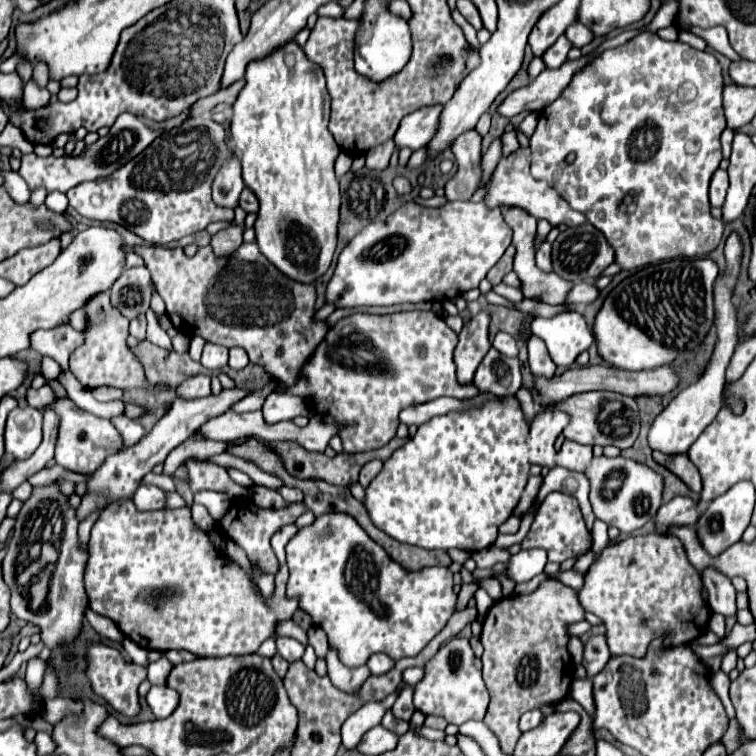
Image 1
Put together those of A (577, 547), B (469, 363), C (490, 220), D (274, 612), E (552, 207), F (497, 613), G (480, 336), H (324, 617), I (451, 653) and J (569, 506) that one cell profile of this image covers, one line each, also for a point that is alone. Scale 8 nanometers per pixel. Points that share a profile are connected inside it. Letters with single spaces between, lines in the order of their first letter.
A J
B G
C
D
E
F
H
I

